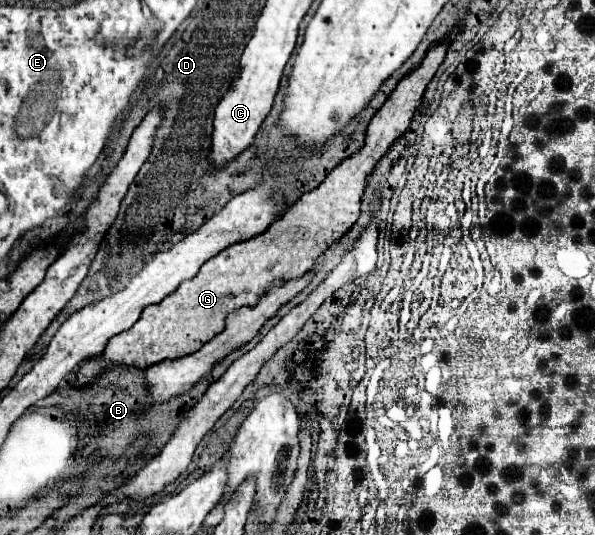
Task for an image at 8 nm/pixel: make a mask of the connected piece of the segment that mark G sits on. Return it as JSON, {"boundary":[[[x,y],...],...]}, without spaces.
{"boundary":[[[442,40],[438,46],[426,52],[422,66],[398,82],[396,90],[370,120],[366,144],[360,152],[338,164],[316,190],[302,194],[300,200],[292,204],[284,216],[272,222],[264,234],[224,248],[214,258],[210,258],[192,280],[182,282],[174,294],[166,296],[160,304],[148,306],[130,330],[110,338],[110,344],[102,356],[80,364],[78,382],[86,384],[94,380],[94,374],[102,372],[102,368],[108,364],[148,368],[168,358],[188,356],[218,336],[226,328],[226,318],[232,312],[240,310],[242,306],[256,306],[260,298],[274,288],[276,280],[294,280],[306,274],[314,266],[314,260],[356,222],[366,176],[372,172],[390,144],[410,126],[426,84],[444,60],[446,48],[448,40]]]}

